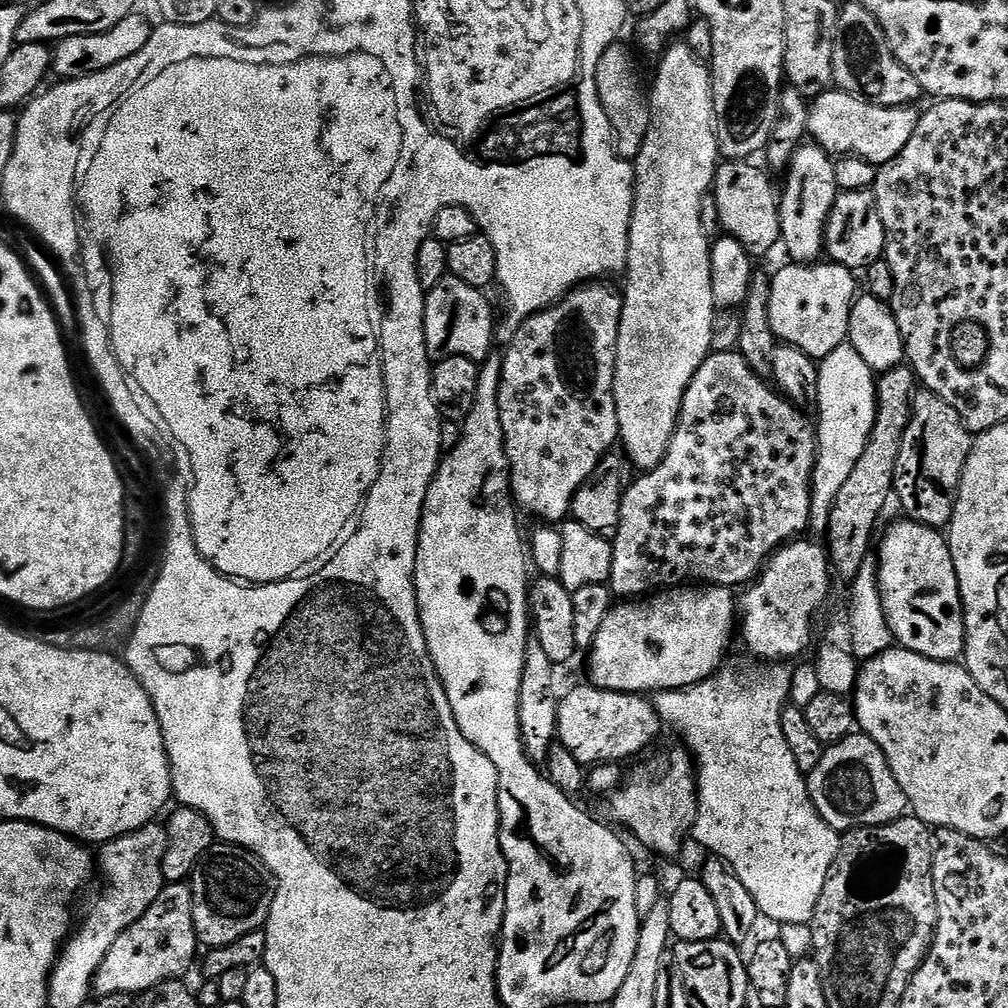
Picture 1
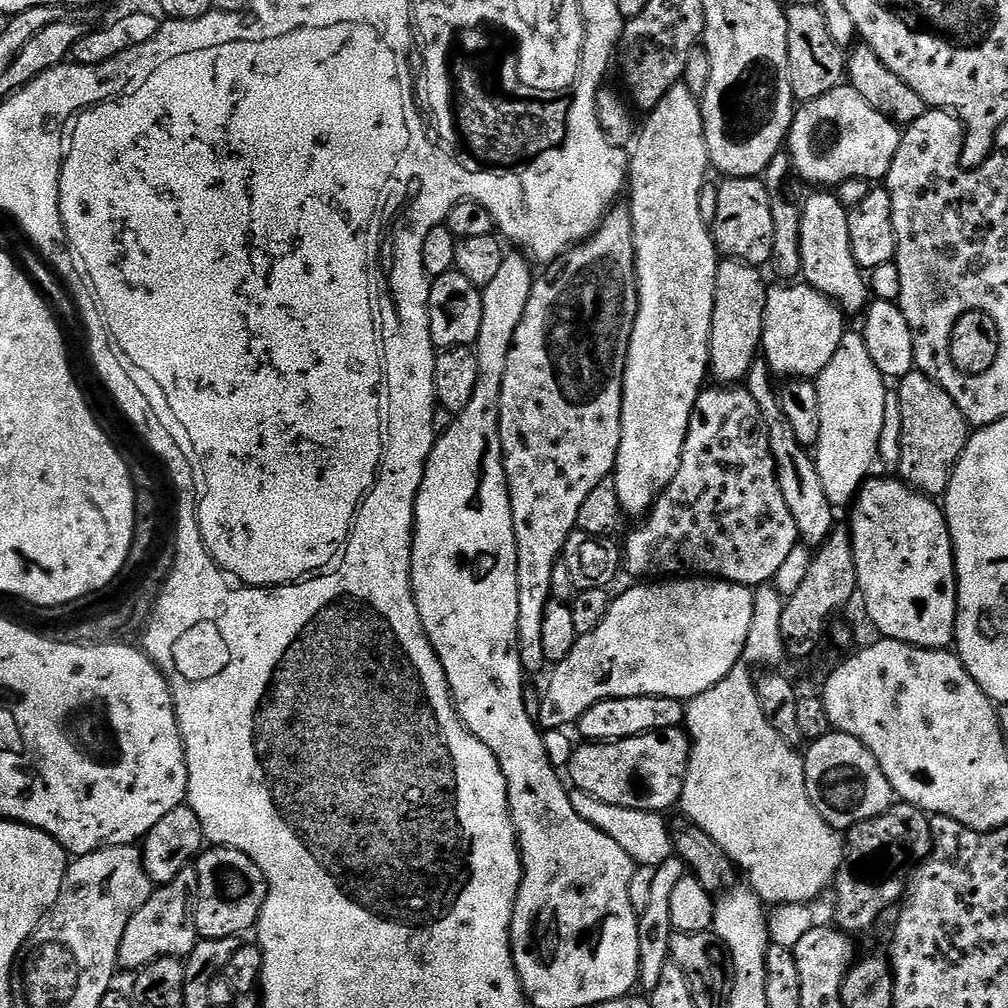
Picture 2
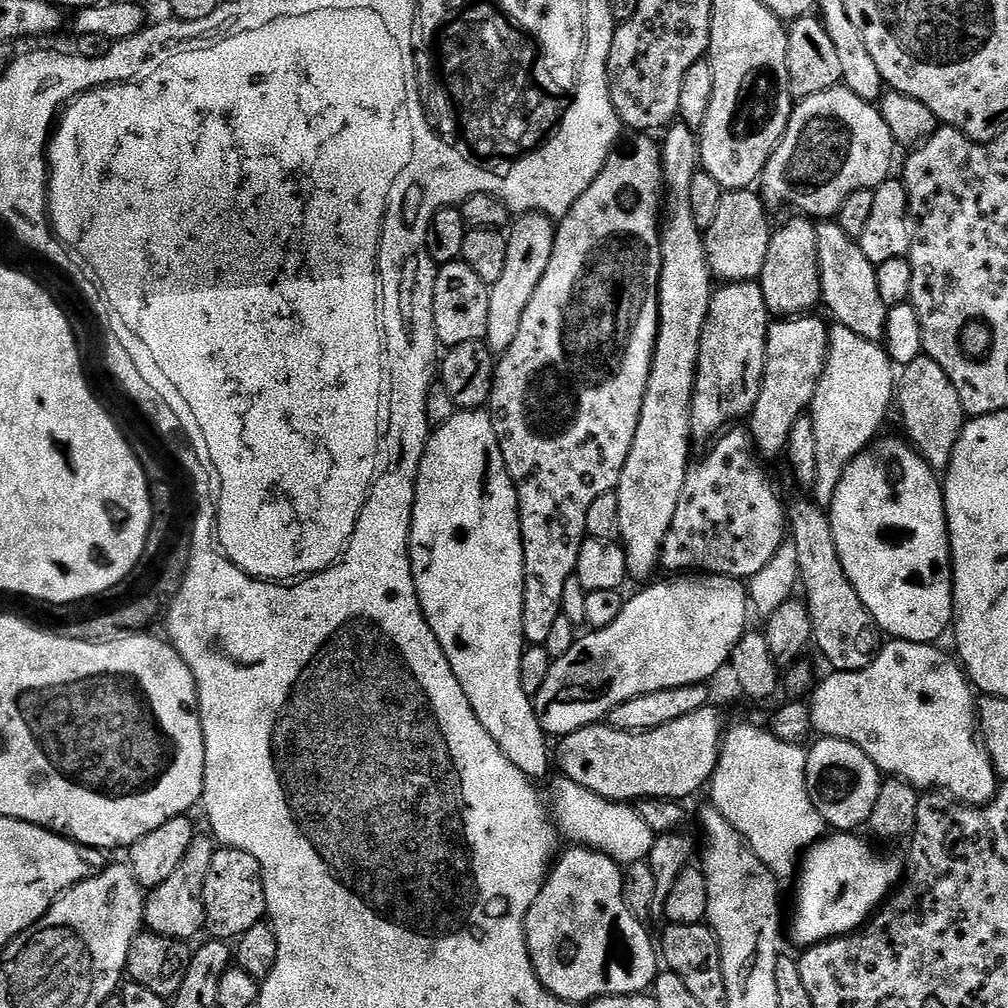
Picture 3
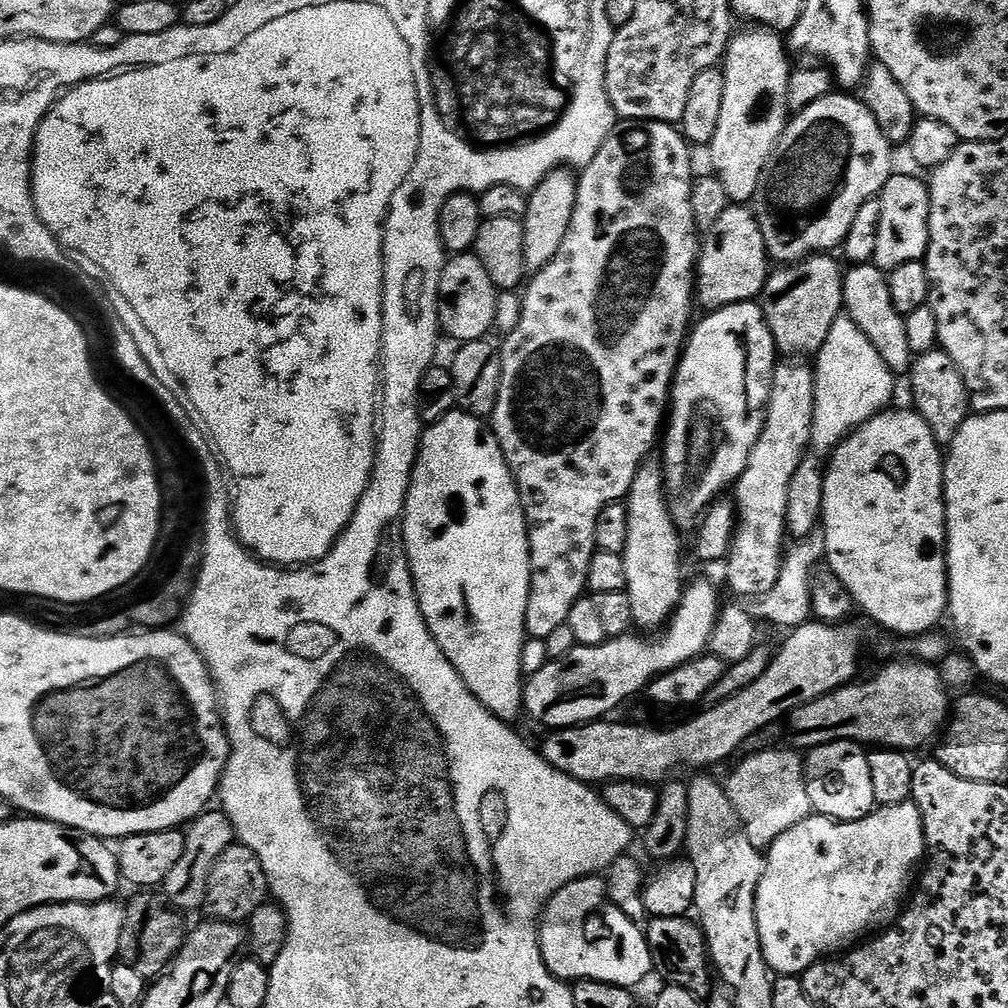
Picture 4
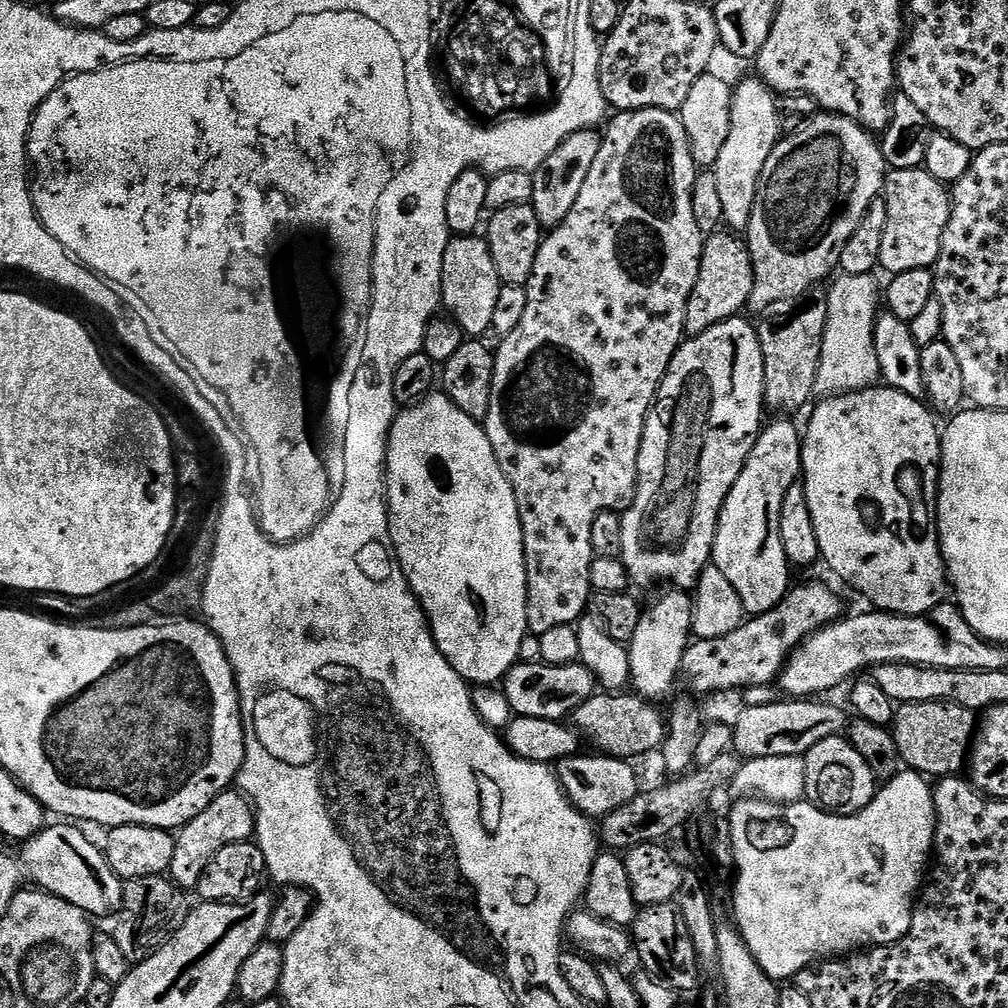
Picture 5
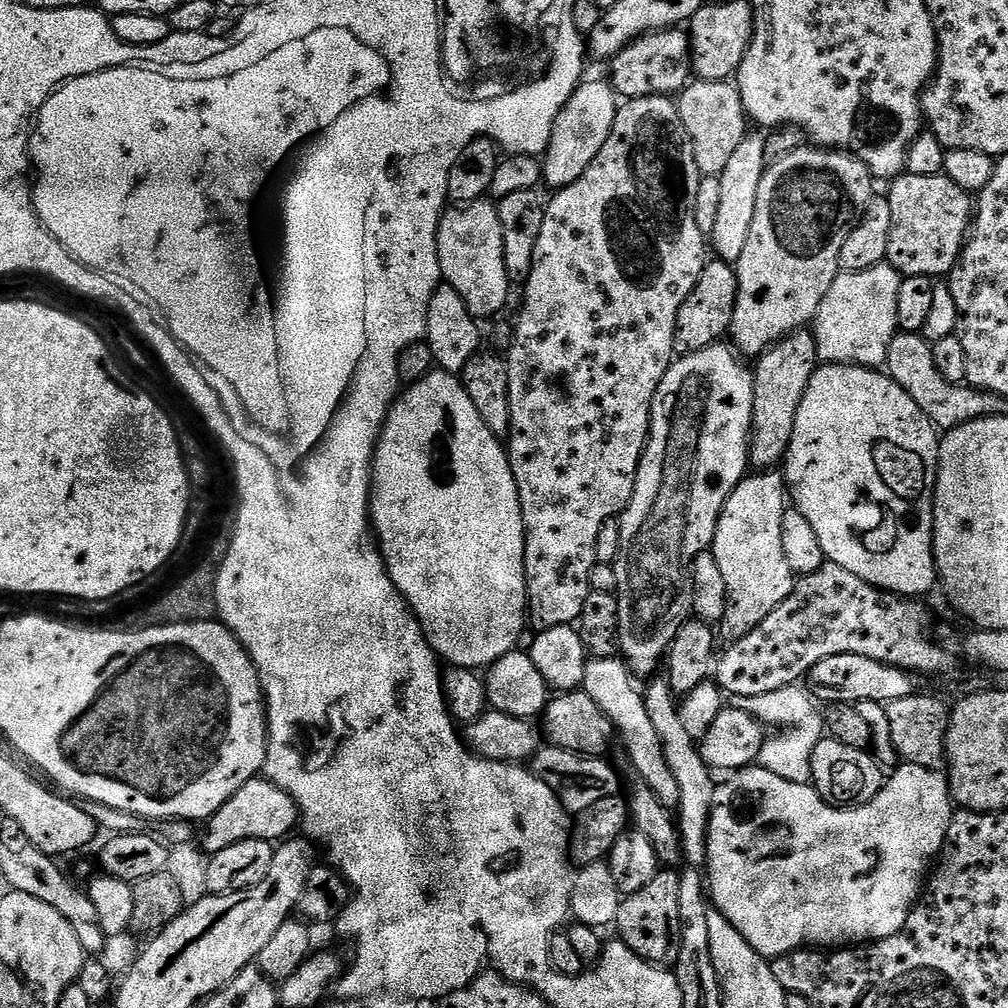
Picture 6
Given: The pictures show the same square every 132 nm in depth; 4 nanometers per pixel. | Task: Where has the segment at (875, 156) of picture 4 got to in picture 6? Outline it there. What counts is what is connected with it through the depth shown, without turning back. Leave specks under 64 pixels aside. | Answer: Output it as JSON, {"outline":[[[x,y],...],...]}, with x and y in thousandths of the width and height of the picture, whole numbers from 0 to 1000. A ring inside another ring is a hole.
{"outline":[[[795,145],[759,166],[758,176],[752,185],[748,220],[744,220],[744,236],[740,236],[740,248],[736,248],[736,256],[732,256],[728,263],[732,292],[722,333],[725,344],[735,354],[752,355],[771,337],[778,336],[785,329],[795,328],[809,317],[812,304],[815,304],[815,296],[819,296],[819,288],[823,288],[827,276],[834,269],[835,244],[865,199],[865,182],[865,170],[840,149]]]}

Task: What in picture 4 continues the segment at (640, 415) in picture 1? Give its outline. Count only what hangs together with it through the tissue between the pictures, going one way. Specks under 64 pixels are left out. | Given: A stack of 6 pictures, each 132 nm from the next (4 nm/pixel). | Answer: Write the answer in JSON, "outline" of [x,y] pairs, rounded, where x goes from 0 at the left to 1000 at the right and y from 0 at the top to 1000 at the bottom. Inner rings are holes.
{"outline":[[[654,455],[640,456],[633,470],[629,470],[629,478],[621,493],[621,503],[623,529],[618,553],[627,618],[632,624],[654,624],[662,620],[677,590],[675,530],[663,510],[663,500],[659,496],[659,466]]]}

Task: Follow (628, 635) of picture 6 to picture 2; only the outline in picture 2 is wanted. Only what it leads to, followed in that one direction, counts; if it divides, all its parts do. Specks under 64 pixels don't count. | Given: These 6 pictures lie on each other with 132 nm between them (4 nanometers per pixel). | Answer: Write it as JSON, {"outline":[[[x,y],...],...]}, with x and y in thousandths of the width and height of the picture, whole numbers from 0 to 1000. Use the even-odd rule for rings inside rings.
{"outline":[[[725,256],[715,257],[710,263],[710,295],[702,355],[704,373],[711,382],[733,382],[742,372],[744,363],[752,356],[756,345],[754,336],[758,326],[758,305],[762,295],[762,286],[754,270],[753,265]]]}

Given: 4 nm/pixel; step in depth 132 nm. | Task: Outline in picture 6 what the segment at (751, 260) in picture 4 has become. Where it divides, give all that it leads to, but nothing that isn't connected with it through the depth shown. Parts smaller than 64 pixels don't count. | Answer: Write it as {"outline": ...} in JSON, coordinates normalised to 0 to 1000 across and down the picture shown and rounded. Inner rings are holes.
{"outline":[[[713,256],[703,257],[698,263],[688,288],[685,288],[685,296],[681,296],[681,300],[677,300],[677,308],[673,308],[669,327],[672,354],[700,347],[700,343],[715,340],[722,333],[722,324],[728,315],[731,292],[732,276],[729,265]]]}

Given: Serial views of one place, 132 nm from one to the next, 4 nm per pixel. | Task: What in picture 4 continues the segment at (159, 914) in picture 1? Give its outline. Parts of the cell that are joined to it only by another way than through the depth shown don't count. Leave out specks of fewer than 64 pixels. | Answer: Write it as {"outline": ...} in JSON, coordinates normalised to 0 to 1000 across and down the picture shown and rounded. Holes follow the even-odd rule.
{"outline":[[[203,804],[186,818],[183,825],[183,842],[181,851],[173,858],[173,863],[164,871],[161,878],[161,889],[170,900],[178,903],[180,906],[188,907],[195,901],[202,900],[202,888],[206,882],[206,872],[208,863],[212,855],[229,839],[232,835],[232,826],[230,816],[221,805]]]}

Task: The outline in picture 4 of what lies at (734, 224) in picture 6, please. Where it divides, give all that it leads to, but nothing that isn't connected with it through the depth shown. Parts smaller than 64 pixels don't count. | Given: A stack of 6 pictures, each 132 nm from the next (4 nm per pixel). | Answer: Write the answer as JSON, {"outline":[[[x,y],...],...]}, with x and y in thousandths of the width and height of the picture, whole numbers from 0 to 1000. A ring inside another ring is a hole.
{"outline":[[[757,26],[743,27],[743,32],[731,31],[722,41],[722,51],[718,54],[716,70],[718,72],[718,88],[716,89],[716,113],[712,116],[712,129],[708,129],[708,137],[704,144],[706,150],[705,170],[720,185],[723,199],[738,204],[752,188],[752,177],[778,132],[778,124],[784,118],[782,106],[782,80],[784,66],[780,44],[769,31]]]}

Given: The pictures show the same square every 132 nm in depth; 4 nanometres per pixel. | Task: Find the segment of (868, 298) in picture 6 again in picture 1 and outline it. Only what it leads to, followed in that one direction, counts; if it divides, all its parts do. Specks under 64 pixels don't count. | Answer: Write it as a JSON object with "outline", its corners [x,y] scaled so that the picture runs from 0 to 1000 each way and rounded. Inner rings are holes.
{"outline":[[[838,339],[831,343],[817,357],[813,358],[813,375],[812,377],[812,439],[810,441],[810,458],[806,462],[806,504],[819,504],[821,507],[827,502],[827,494],[835,484],[839,474],[847,466],[847,459],[855,452],[855,446],[861,440],[865,423],[869,418],[869,383],[870,376],[866,367],[859,363],[859,358],[851,352],[845,342]]]}

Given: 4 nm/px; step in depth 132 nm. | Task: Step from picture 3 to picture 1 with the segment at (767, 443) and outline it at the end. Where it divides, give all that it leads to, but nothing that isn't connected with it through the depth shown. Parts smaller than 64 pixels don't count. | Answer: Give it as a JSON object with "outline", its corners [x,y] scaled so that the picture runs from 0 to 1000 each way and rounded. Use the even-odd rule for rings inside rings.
{"outline":[[[811,260],[809,262],[779,261],[779,266],[770,270],[770,275],[765,275],[764,281],[764,323],[768,327],[771,338],[787,341],[796,351],[803,353],[811,359],[817,357],[824,349],[831,347],[831,343],[838,340],[841,335],[843,323],[843,308],[845,300],[851,293],[846,267],[824,260]]]}

